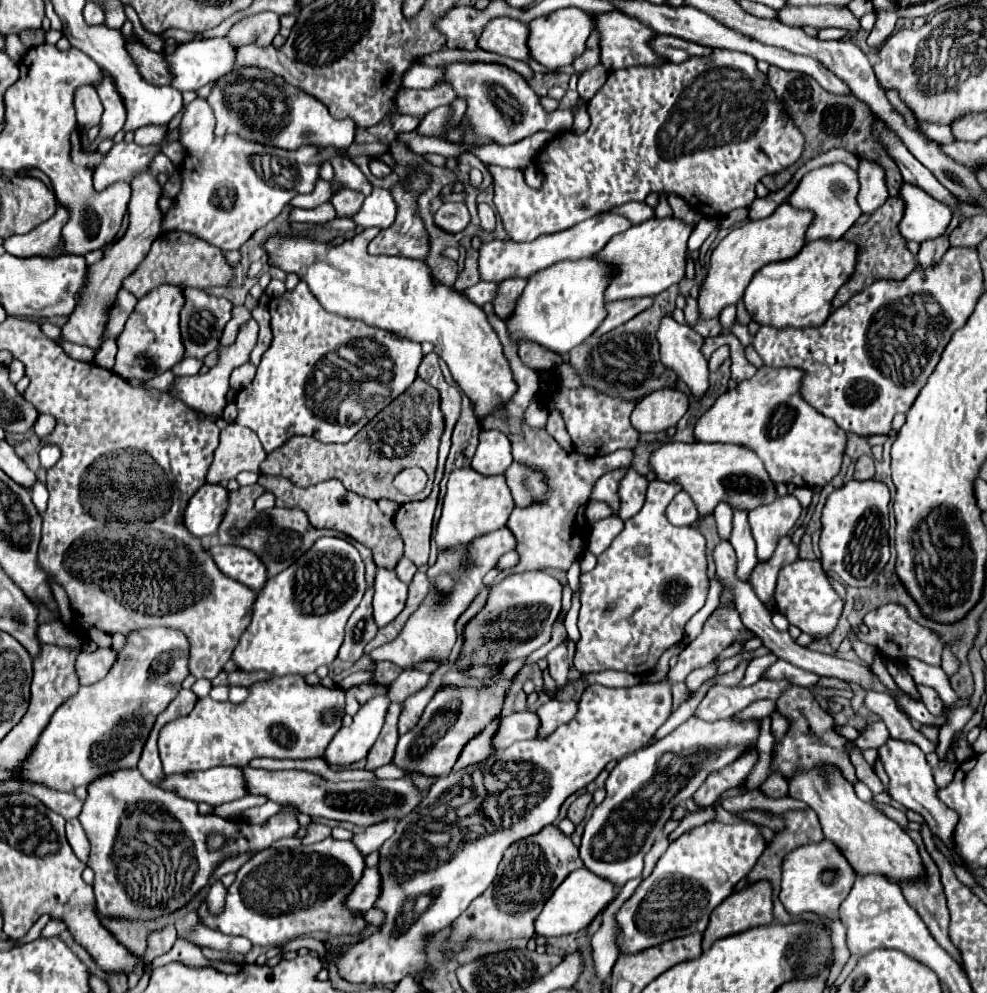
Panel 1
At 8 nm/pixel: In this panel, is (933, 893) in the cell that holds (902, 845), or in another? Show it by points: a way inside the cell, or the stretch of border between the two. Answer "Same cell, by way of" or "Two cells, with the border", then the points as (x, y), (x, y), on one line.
Two cells, with the border (901, 885), (903, 883), (911, 884), (927, 881), (926, 867), (922, 862), (917, 845), (911, 840), (907, 831)

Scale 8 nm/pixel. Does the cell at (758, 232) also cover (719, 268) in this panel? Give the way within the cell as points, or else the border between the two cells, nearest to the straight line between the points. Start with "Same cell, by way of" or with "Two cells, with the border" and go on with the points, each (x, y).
Same cell, by way of (737, 249)

